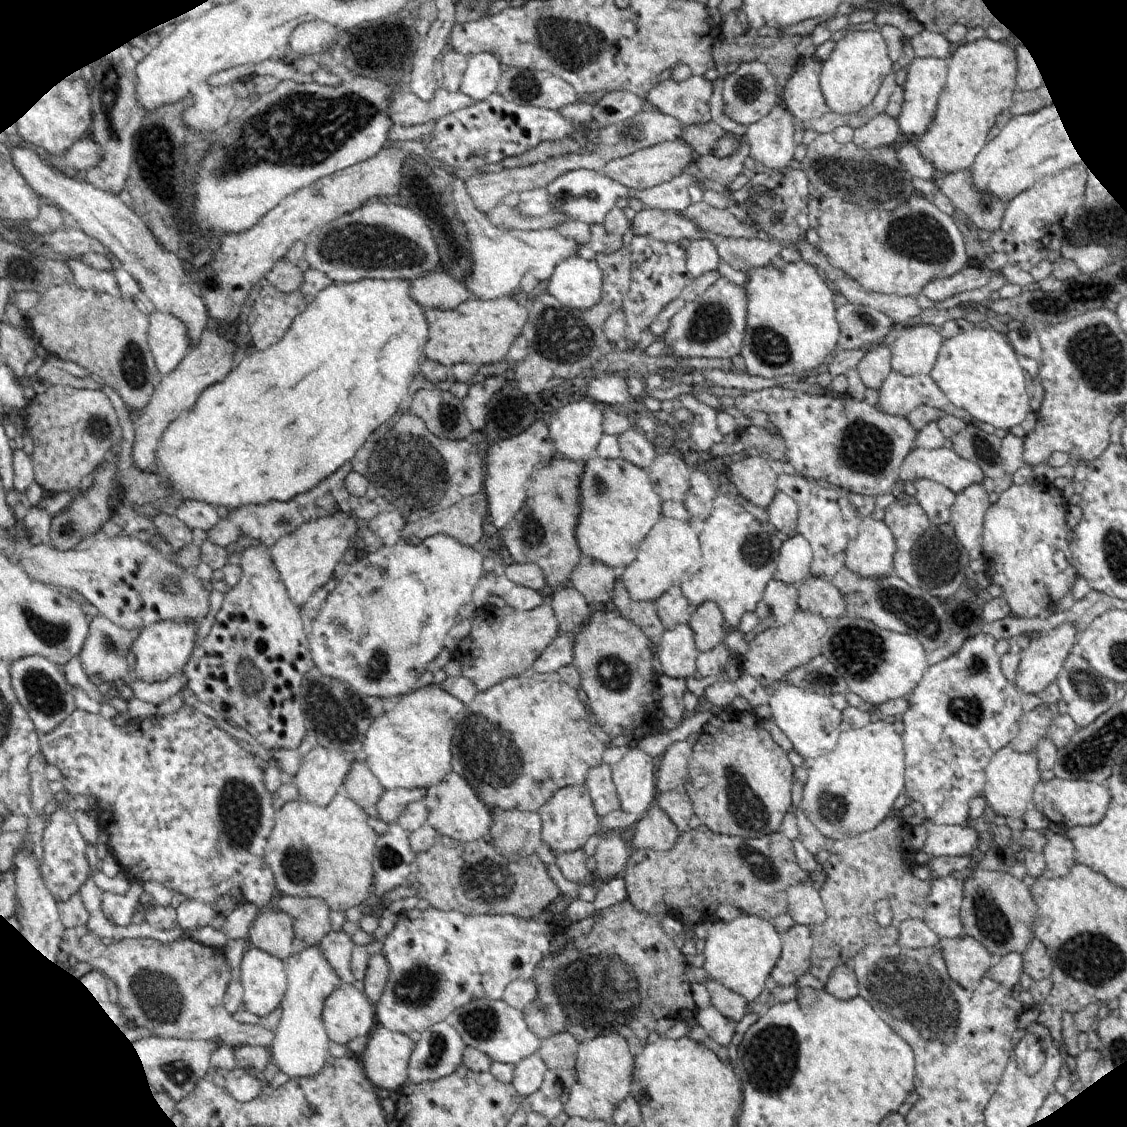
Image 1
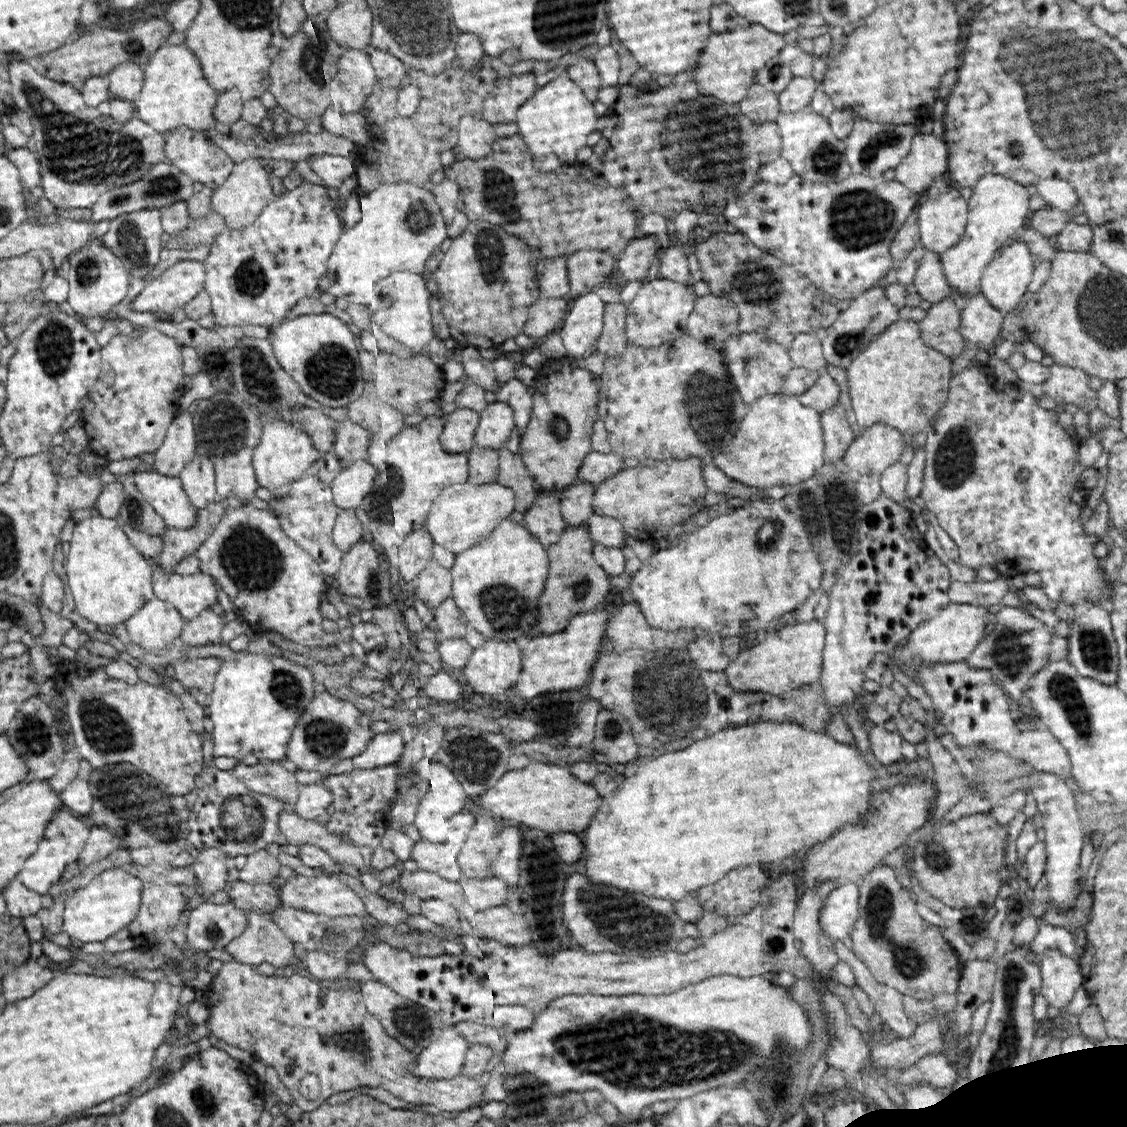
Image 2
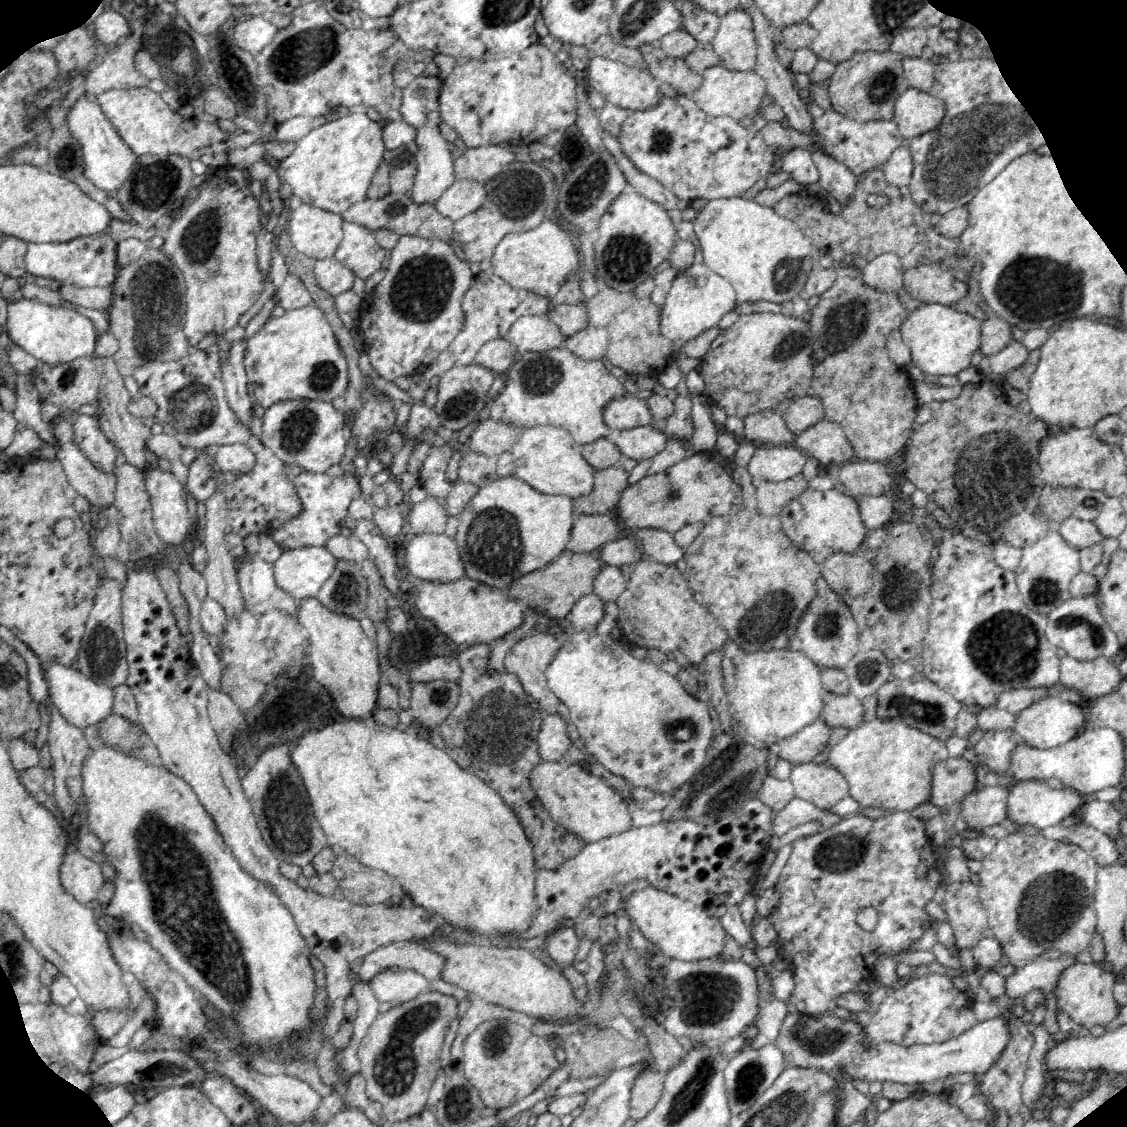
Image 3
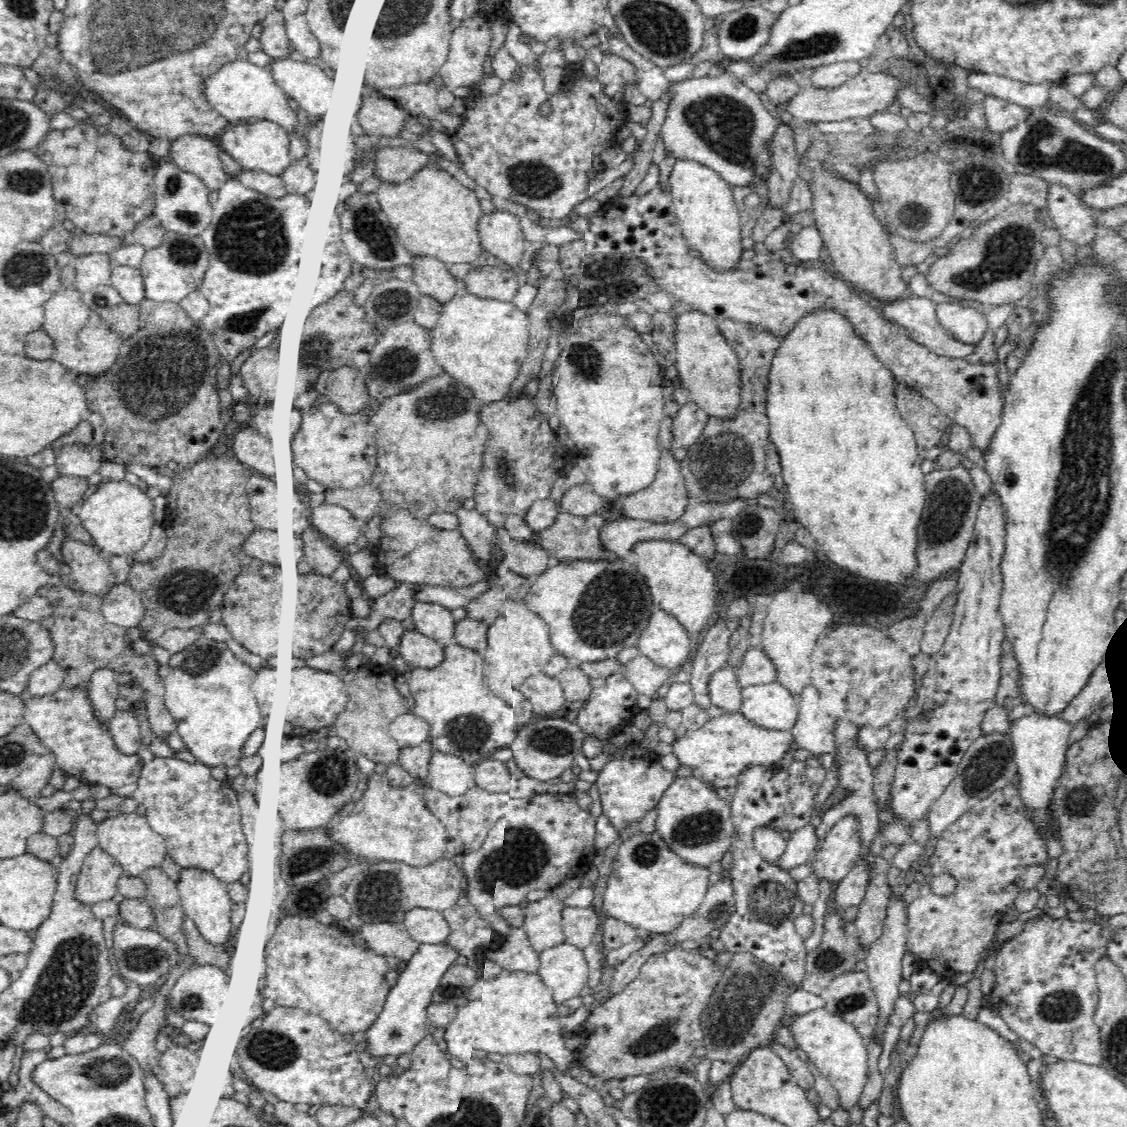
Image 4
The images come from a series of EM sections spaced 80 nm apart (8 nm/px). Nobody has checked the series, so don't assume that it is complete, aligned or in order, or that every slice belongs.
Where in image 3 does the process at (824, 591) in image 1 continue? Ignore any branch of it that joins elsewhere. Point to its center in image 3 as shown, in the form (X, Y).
(569, 320)

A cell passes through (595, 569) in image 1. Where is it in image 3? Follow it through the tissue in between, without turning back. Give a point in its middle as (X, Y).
(590, 533)

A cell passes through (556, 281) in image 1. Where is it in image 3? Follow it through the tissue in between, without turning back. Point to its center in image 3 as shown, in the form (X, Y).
(304, 571)

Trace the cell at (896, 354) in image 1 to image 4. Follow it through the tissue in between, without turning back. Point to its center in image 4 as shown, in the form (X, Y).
(563, 969)

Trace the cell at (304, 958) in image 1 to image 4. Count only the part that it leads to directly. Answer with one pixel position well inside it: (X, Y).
(239, 91)

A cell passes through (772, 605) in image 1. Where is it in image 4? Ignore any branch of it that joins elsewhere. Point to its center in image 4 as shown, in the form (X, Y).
(408, 730)

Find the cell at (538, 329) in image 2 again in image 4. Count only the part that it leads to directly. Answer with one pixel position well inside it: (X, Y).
(323, 559)

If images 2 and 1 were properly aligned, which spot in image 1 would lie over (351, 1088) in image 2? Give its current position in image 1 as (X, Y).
(558, 6)

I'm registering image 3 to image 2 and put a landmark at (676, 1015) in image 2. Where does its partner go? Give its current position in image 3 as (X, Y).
(224, 897)

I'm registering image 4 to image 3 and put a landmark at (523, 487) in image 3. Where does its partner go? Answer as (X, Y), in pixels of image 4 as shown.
(557, 641)

